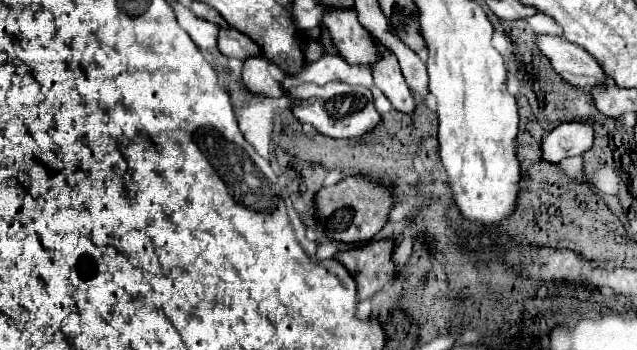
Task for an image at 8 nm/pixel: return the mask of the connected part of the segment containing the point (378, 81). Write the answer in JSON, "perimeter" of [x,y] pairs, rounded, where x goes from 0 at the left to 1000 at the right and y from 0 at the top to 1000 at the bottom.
{"perimeter":[[[598,131],[598,149],[601,149],[601,171],[595,171],[582,194],[589,246],[611,280],[611,291],[617,297],[620,314],[626,314],[633,326],[648,326],[651,280],[636,234],[636,217],[626,200],[623,166],[617,166],[617,154],[611,154],[611,143],[601,131]]]}

